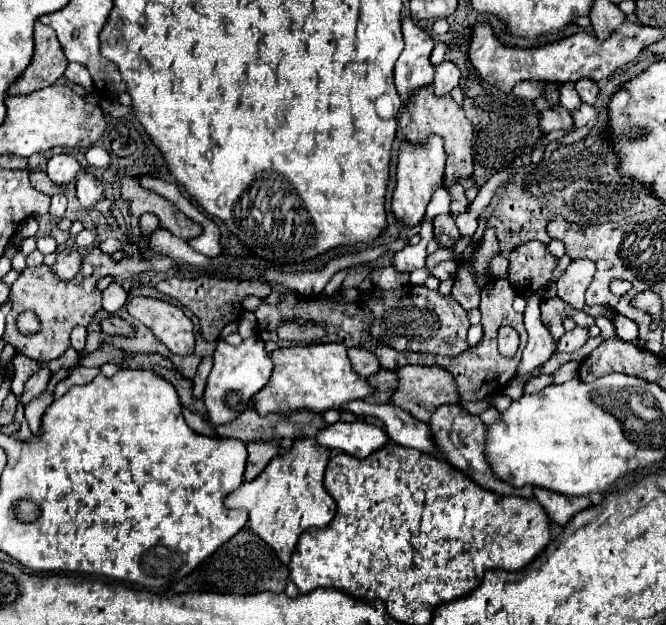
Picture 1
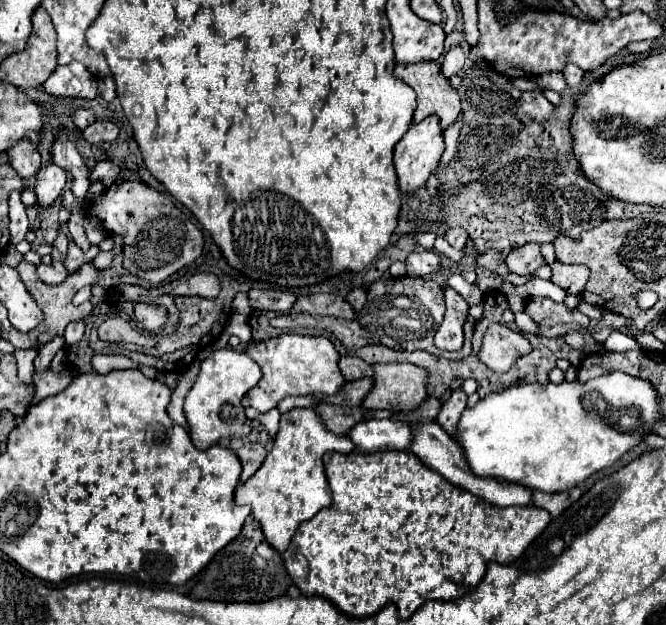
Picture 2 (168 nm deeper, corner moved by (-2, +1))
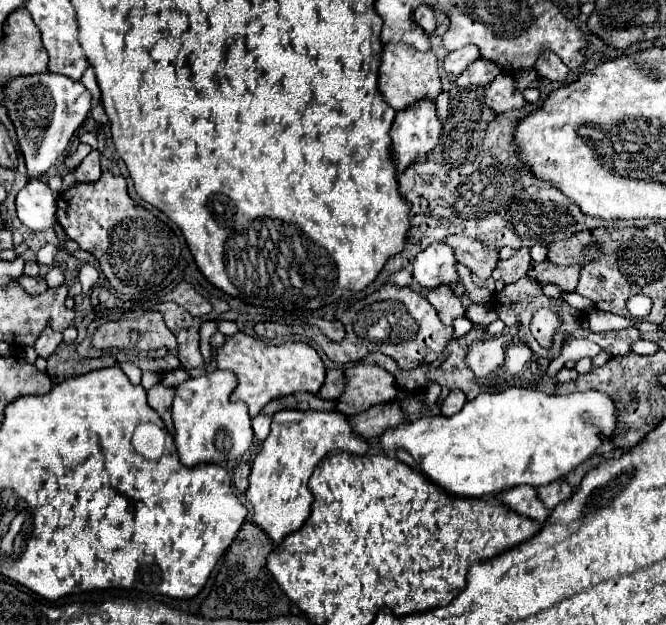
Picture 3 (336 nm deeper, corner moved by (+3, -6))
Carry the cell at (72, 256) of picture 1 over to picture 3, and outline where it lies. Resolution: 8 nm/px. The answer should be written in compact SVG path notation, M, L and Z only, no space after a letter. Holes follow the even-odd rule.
M19 276L17 282L29 292L29 294L43 294L47 290L47 282L45 278L31 278L31 276Z

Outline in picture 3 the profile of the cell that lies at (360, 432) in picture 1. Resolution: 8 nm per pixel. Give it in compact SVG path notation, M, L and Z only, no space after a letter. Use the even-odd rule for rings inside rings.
M511 386L511 388L505 388L503 392L483 392L479 394L475 400L469 400L465 402L463 410L453 414L451 418L447 416L423 416L423 418L417 418L413 422L401 422L399 426L395 428L389 428L385 430L381 436L379 436L379 446L385 454L393 454L397 450L407 450L417 462L419 462L419 468L421 472L427 474L427 478L431 478L437 486L441 486L447 494L453 494L453 496L461 496L461 498L481 498L481 496L491 496L491 494L497 494L505 488L511 488L511 486L519 486L519 484L529 484L533 488L539 488L539 486L547 486L555 480L561 480L565 478L571 470L575 470L579 464L587 462L595 452L597 448L607 440L613 438L613 432L615 432L615 426L617 426L617 406L615 406L615 400L605 394L605 392L599 392L599 390L587 390L587 392L573 392L573 394L567 394L567 396L549 396L545 392L537 392L537 390L529 390L529 388L517 388L517 386Z

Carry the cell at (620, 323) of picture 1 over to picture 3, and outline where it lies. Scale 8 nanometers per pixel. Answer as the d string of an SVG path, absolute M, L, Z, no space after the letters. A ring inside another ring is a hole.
M571 340L569 344L563 346L561 354L559 354L555 360L551 360L551 364L549 364L549 368L547 368L547 374L555 376L555 374L565 366L567 360L595 358L599 352L601 352L601 348L599 348L595 342L591 342L591 340Z

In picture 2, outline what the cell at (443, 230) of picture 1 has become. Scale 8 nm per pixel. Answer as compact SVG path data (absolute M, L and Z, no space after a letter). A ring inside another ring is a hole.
M454 227L454 229L450 229L450 231L446 233L446 241L448 241L452 247L456 247L456 249L464 249L464 245L466 245L466 241L468 241L468 233L466 233L464 229L460 229L460 227Z

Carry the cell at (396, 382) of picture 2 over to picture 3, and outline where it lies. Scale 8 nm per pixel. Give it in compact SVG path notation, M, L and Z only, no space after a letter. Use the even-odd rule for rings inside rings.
M357 364L345 370L347 390L341 394L337 410L345 416L353 416L369 410L371 406L391 402L399 396L393 374L381 366Z

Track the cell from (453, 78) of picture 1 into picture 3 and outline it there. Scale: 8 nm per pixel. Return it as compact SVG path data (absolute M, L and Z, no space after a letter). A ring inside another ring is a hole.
M465 46L461 50L455 50L455 52L449 52L445 56L445 62L443 62L443 70L447 74L453 74L453 76L459 76L471 62L475 62L479 58L479 50L475 46Z

